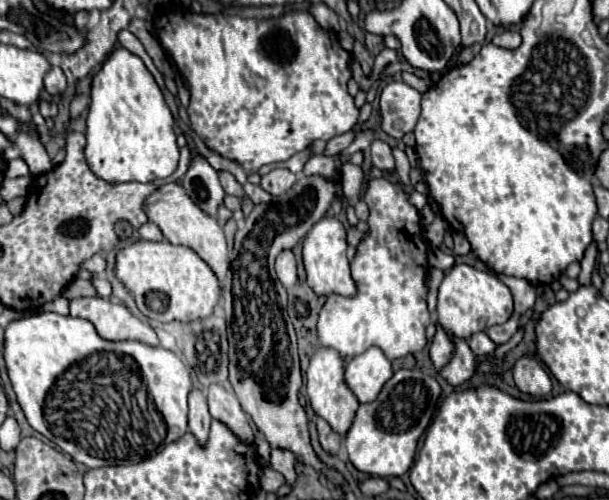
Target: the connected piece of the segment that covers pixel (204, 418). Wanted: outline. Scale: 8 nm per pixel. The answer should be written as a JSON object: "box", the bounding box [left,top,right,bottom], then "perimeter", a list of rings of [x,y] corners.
{"box":[188,390,212,446],"perimeter":[[[192,390],[188,396],[190,404],[190,414],[188,414],[188,432],[196,436],[198,444],[204,446],[208,442],[208,432],[210,432],[210,422],[212,416],[206,406],[206,396],[200,390]]]}

